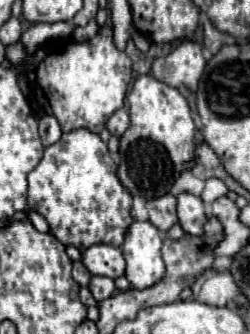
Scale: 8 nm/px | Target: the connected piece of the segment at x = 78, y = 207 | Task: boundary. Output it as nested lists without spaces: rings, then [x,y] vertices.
[[[72,130],[44,150],[40,164],[28,174],[28,206],[42,214],[50,232],[80,252],[94,244],[120,246],[132,220],[132,196],[118,178],[118,166],[102,138],[90,130]]]

